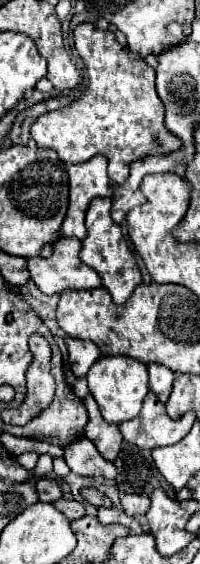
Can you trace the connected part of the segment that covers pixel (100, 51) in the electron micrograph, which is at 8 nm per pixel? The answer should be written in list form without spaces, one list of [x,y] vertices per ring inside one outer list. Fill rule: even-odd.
[[[80,23],[74,29],[74,45],[84,59],[84,65],[88,65],[90,71],[90,83],[84,95],[70,103],[64,109],[44,113],[36,119],[36,123],[30,129],[32,139],[36,141],[38,147],[50,147],[58,153],[58,157],[64,163],[82,163],[94,155],[104,155],[108,157],[108,169],[110,169],[110,179],[114,183],[124,183],[128,177],[128,167],[132,161],[142,159],[146,155],[162,155],[162,153],[172,153],[176,151],[178,139],[172,133],[166,133],[164,127],[164,109],[162,101],[154,89],[154,69],[142,59],[138,61],[132,57],[116,39],[112,31],[102,31],[92,23]]]

